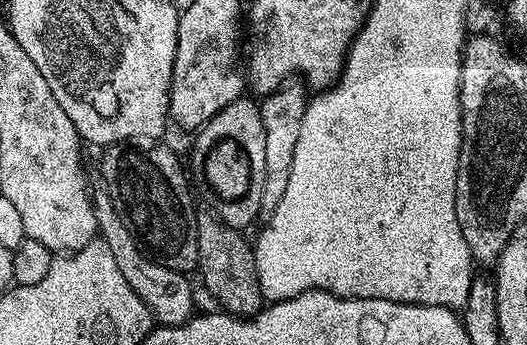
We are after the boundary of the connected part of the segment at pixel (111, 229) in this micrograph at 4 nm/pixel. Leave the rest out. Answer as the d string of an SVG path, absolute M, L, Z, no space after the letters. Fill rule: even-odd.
M98 189L97 192L93 191L91 200L101 241L107 244L119 271L123 277L127 278L127 283L131 285L131 289L134 289L135 293L139 293L141 299L148 305L154 318L162 326L173 326L190 318L194 308L192 309L193 293L186 280L188 278L182 272L159 265L144 252L137 239L118 217L108 191L104 189Z

